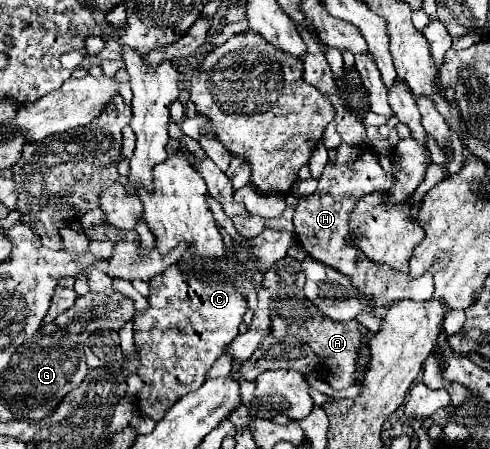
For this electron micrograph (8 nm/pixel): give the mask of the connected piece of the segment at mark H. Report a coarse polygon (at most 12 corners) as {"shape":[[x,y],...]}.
{"shape":[[339,145],[293,215],[307,253],[377,305],[433,299],[433,277],[375,263],[349,239],[353,207],[395,179]]}

